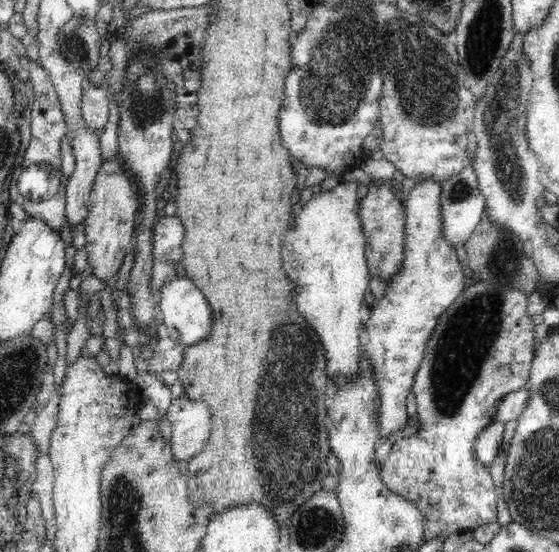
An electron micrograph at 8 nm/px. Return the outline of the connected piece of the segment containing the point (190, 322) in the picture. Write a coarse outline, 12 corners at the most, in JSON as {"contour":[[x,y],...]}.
{"contour":[[188,277],[160,289],[164,335],[185,347],[211,332],[213,311]]}

